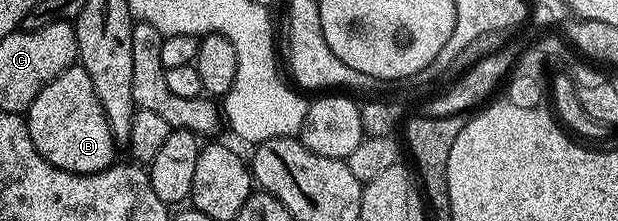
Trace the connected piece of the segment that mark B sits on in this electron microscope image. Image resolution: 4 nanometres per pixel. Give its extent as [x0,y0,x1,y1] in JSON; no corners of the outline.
[24,65,116,175]

